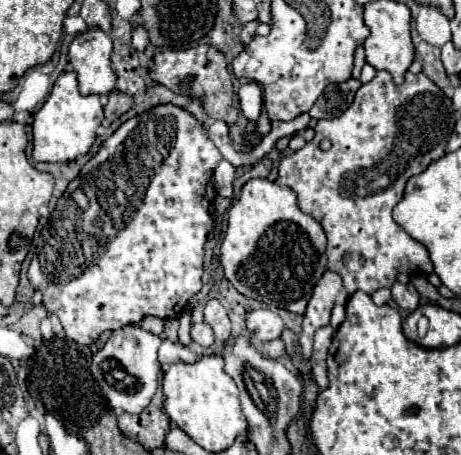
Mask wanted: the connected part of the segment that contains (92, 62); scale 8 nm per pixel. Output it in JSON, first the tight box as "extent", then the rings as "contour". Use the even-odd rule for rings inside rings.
{"extent":[68,28,116,94],"contour":[[[88,28],[70,42],[68,62],[78,74],[82,94],[108,94],[116,86],[116,74],[110,68],[112,38],[100,28]]]}

